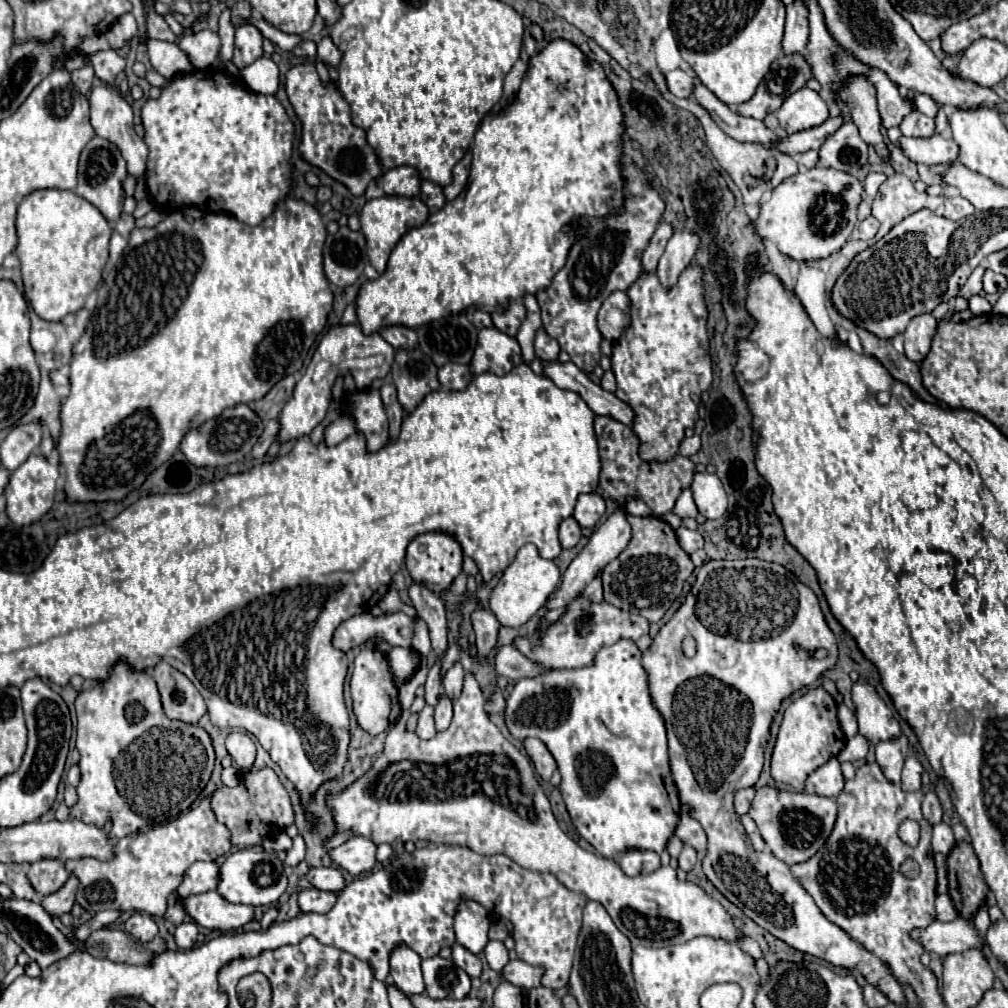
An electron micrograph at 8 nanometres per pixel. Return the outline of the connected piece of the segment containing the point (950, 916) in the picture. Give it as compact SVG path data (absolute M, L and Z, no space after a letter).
M950 895L936 897L936 913L938 913L940 921L954 921L958 917L958 911L956 911Z

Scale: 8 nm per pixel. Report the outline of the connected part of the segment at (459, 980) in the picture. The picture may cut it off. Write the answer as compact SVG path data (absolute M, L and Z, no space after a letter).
M440 955L424 959L422 973L424 973L424 983L426 983L426 993L432 999L464 999L470 991L470 977L466 975L466 971L456 967L452 959L442 959Z

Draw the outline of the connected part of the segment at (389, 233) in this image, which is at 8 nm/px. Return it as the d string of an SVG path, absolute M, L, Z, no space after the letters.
M386 195L380 199L372 199L364 205L362 213L360 213L360 223L362 223L362 233L366 235L366 249L368 249L368 257L370 263L374 265L374 269L378 273L382 273L386 269L386 261L390 251L394 249L394 245L398 243L398 239L414 229L420 227L426 219L428 219L430 211L428 207L422 203L422 199L418 197L400 197L400 195Z

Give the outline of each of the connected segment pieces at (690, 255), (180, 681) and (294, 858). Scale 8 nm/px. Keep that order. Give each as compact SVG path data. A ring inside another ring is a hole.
M688 229L676 231L666 245L664 255L658 263L658 277L662 285L674 285L678 275L692 263L696 251L700 249L700 235Z
M166 661L158 663L152 675L158 685L166 717L196 725L206 713L206 703L194 683L184 673L170 667Z
M301 836L293 838L293 845L290 850L287 851L284 863L288 866L296 866L305 857L306 846Z

